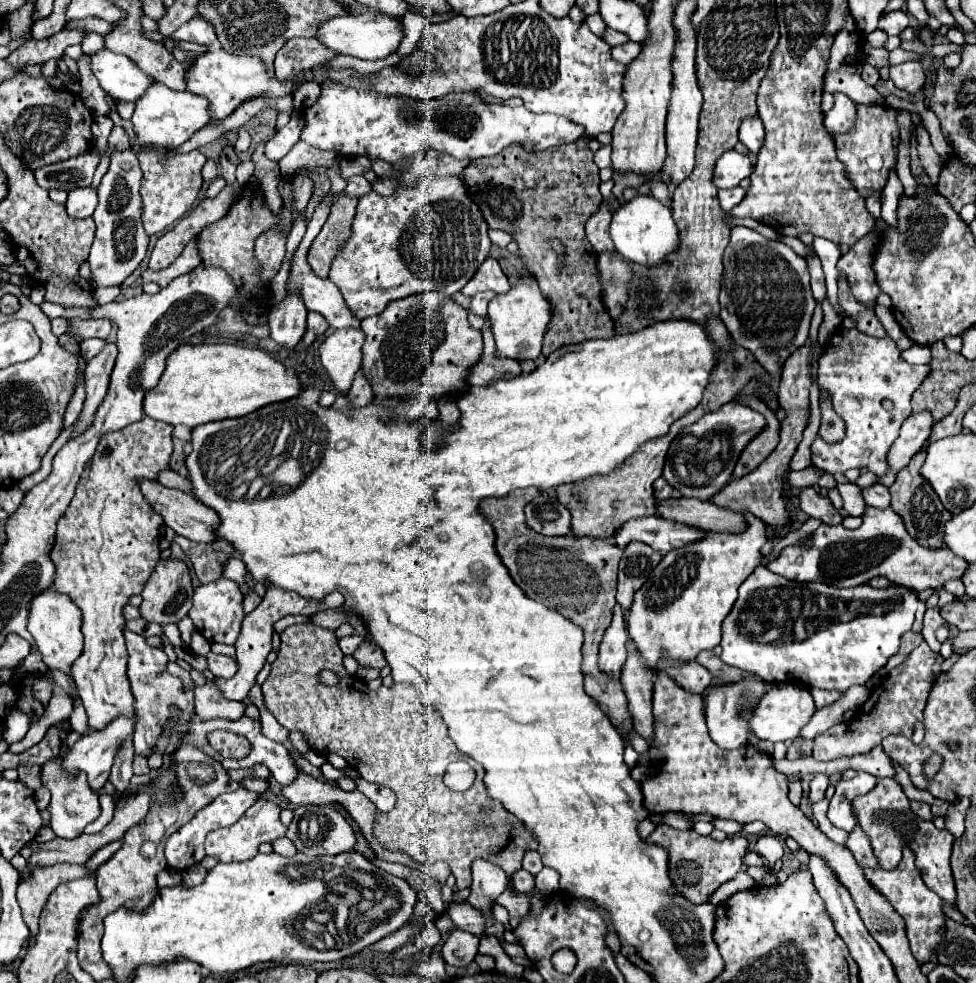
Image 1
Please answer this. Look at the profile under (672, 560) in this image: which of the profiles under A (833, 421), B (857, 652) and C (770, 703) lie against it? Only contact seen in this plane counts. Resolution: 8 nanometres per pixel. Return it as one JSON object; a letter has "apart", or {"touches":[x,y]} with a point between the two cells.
{"A":"apart","B":{"touches":[733,604]},"C":"apart"}

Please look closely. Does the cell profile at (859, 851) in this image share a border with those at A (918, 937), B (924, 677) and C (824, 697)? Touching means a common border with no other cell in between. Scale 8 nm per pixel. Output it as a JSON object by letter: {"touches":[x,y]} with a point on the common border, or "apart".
{"A":{"touches":[870,867]},"B":"apart","C":"apart"}

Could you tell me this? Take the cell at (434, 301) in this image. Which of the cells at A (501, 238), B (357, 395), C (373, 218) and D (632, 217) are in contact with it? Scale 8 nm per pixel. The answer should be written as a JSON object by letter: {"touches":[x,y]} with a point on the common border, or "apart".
{"A":"apart","B":{"touches":[368,380]},"C":{"touches":[404,297]},"D":"apart"}

